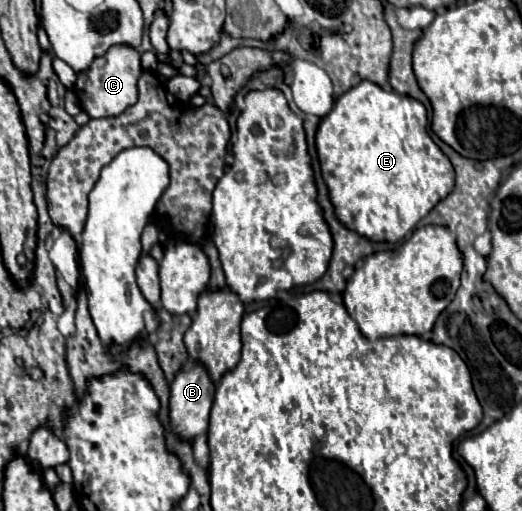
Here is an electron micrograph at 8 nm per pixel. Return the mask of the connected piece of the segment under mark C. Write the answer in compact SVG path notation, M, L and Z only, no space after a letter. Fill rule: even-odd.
M112 45L102 57L96 57L90 69L78 73L74 85L80 107L90 117L118 117L138 101L138 79L142 75L140 53L130 45Z

